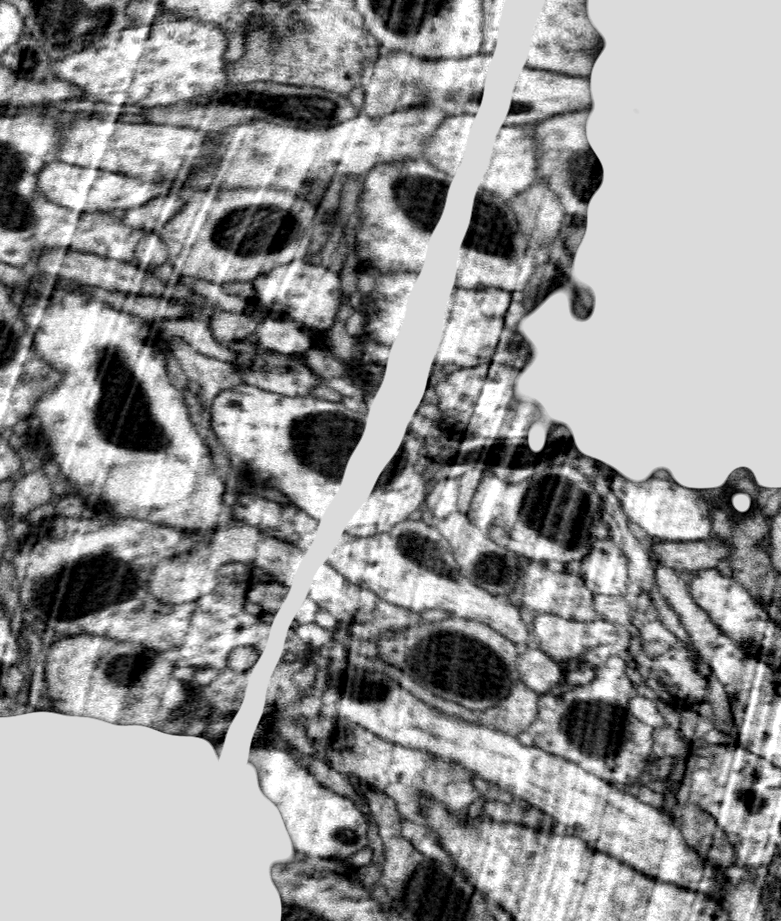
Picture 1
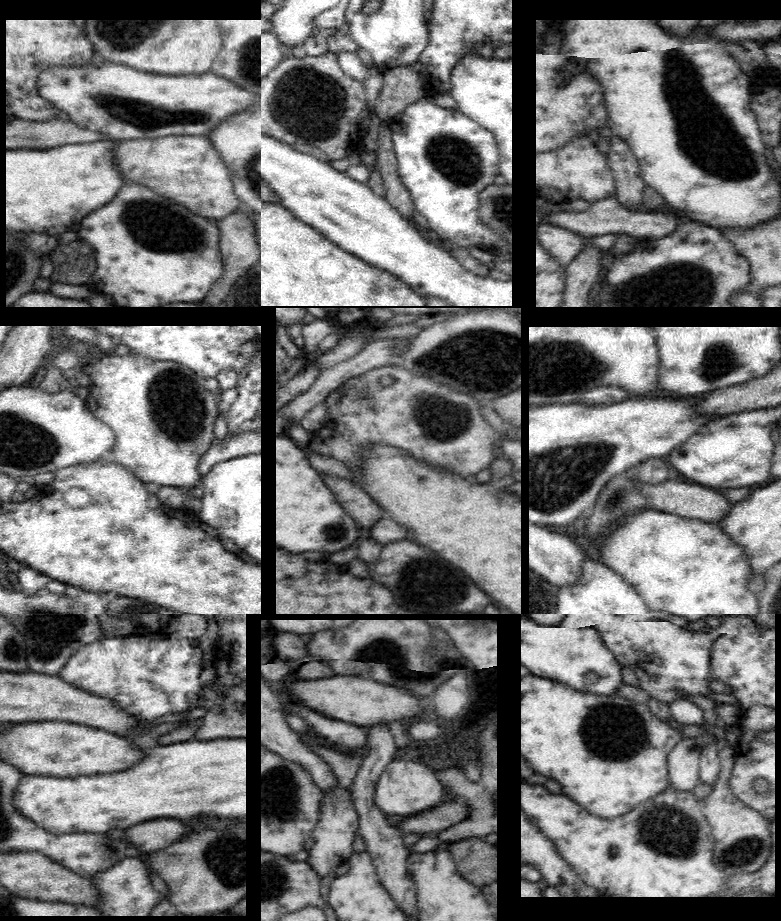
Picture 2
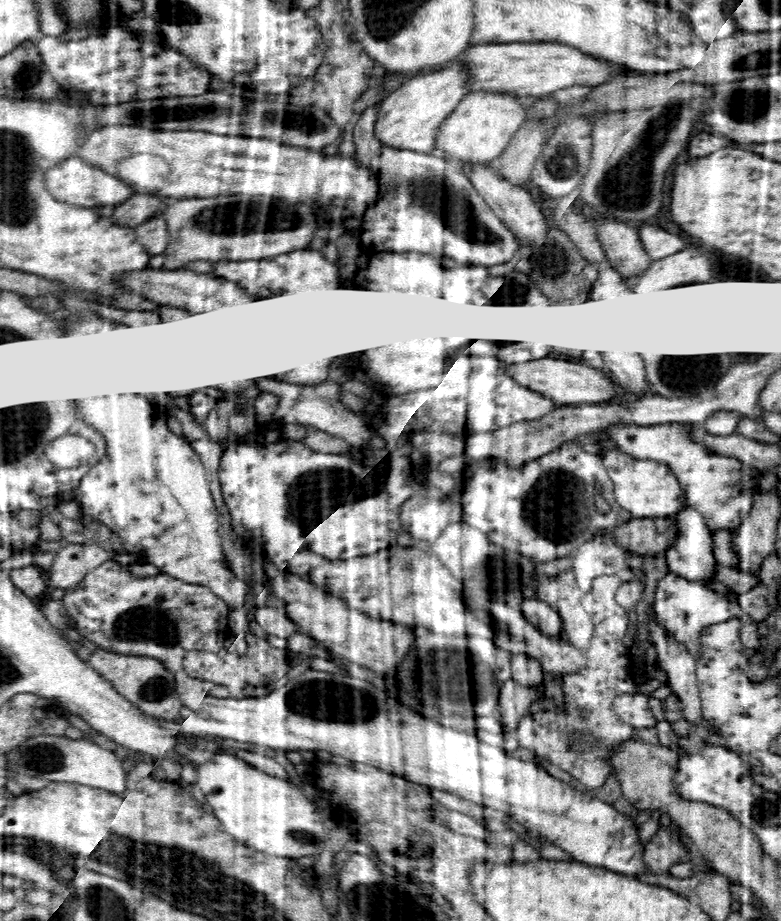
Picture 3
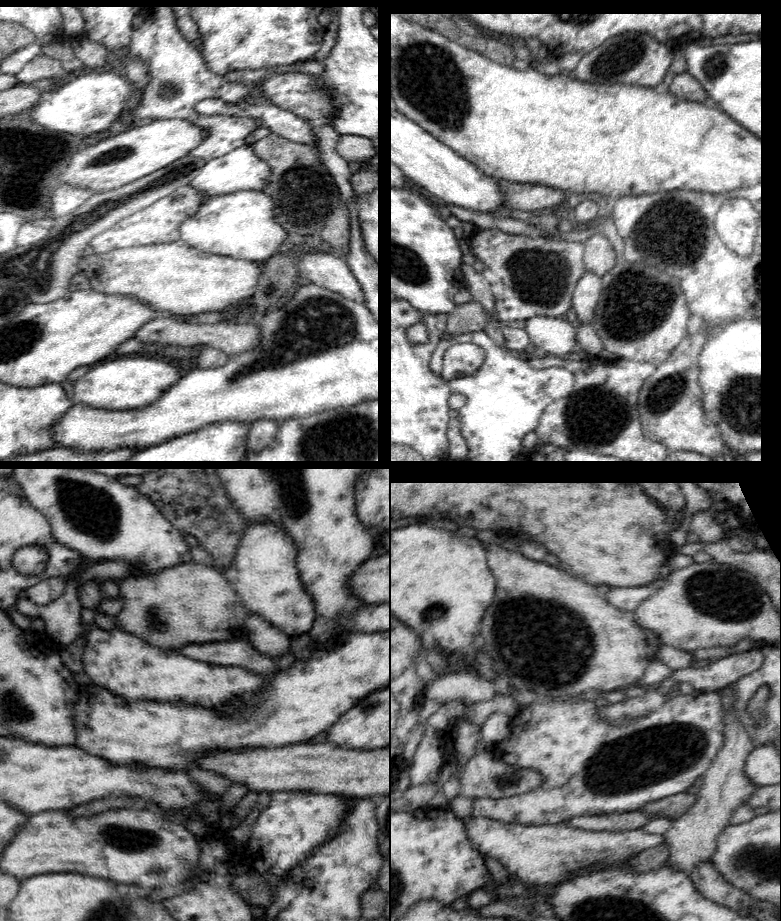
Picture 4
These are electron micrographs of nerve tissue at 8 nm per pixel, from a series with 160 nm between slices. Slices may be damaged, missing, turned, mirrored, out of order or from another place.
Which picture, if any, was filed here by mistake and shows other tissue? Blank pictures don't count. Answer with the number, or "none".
none

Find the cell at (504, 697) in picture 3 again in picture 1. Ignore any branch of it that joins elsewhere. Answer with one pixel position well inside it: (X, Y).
(518, 711)

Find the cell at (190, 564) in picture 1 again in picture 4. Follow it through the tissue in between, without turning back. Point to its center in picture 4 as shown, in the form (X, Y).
(545, 853)

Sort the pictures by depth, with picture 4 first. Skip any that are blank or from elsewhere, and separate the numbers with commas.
4, 2, 1, 3

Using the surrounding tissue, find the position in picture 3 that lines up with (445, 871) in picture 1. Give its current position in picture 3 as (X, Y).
(423, 887)

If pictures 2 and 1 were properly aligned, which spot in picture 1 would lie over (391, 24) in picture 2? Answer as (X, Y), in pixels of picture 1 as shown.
(672, 669)

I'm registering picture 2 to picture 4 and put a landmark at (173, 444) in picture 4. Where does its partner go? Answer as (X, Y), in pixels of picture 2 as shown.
(694, 392)

